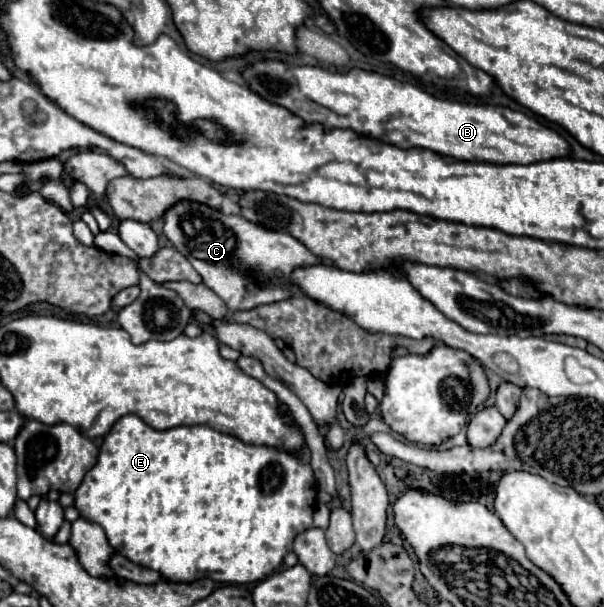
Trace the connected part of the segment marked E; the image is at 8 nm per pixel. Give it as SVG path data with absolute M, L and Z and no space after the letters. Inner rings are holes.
M125 415L121 417L115 427L107 433L97 465L85 475L83 483L75 491L75 507L79 509L83 519L89 519L93 523L99 523L109 543L115 547L117 553L125 555L127 559L135 563L143 563L143 567L151 567L159 571L167 581L191 581L191 579L213 579L217 583L233 583L233 585L249 585L265 579L273 571L277 571L283 565L285 553L293 549L293 541L299 533L313 527L313 509L317 503L317 487L315 477L311 469L311 451L309 447L303 447L299 455L291 455L289 451L281 451L277 447L267 445L251 445L243 443L241 439L233 435L225 435L221 431L211 429L209 425L191 425L191 427L173 427L165 431L157 431L143 423L137 415Z

